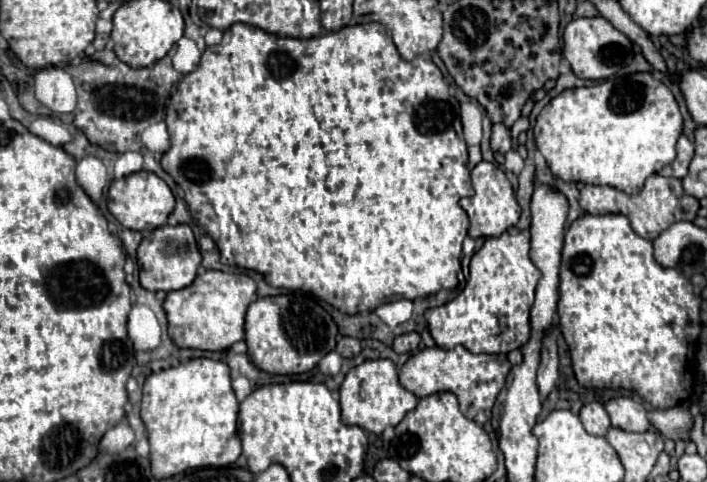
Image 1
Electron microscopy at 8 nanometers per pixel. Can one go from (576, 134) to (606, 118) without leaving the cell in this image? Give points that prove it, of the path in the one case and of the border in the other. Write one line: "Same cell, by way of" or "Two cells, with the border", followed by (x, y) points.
Same cell, by way of (583, 137)

